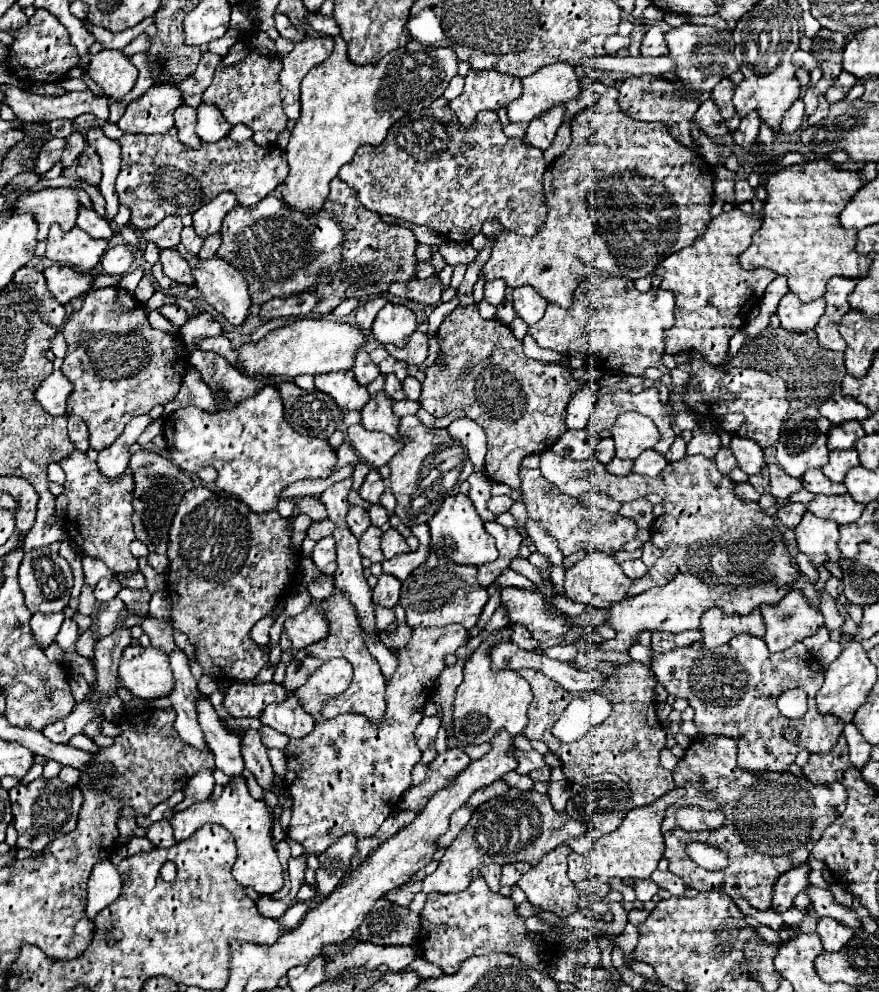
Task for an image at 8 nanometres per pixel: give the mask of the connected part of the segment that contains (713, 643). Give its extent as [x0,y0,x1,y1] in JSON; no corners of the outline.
[700,607,764,649]

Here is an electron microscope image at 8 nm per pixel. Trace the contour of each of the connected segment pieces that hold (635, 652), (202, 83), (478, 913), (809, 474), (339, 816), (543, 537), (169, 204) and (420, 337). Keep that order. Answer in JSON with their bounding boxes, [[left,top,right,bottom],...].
[[628,631,652,667],[180,53,220,107],[420,873,556,975],[802,469,846,495],[258,625,470,919],[526,519,564,565],[116,129,288,231],[384,333,428,365]]

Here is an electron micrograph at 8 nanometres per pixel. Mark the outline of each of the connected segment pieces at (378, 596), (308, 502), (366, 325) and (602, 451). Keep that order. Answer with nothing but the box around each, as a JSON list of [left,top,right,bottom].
[[372,575,400,609],[294,497,328,521],[356,297,386,331],[596,439,614,465]]

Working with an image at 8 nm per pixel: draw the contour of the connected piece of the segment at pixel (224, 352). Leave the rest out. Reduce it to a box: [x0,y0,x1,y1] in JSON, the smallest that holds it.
[196,337,236,365]

